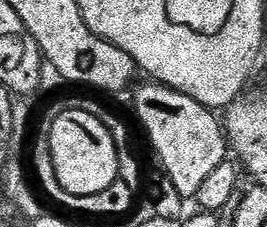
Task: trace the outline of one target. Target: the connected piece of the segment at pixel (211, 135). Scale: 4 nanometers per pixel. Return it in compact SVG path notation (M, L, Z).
M147 84L135 90L136 117L141 127L148 132L148 141L153 151L160 156L167 179L183 198L195 198L202 182L230 153L221 118L202 103L190 99L190 95L182 95L167 85Z

